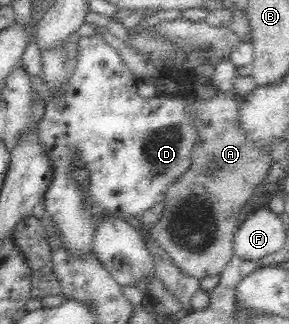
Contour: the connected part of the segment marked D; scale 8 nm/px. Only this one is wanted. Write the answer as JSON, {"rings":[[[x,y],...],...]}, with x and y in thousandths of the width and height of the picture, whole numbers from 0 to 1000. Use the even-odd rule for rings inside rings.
{"rings":[[[349,108],[284,111],[263,133],[260,216],[228,253],[228,281],[159,318],[156,352],[131,377],[118,417],[183,515],[183,562],[145,611],[159,670],[176,670],[218,756],[253,787],[294,787],[325,775],[325,657],[356,670],[398,664],[426,682],[446,679],[446,667],[484,673],[505,648],[564,617],[564,596],[661,512],[661,469],[685,432],[661,330],[640,299],[543,290],[536,299],[491,302],[474,287],[484,244],[446,219],[412,160],[367,133]],[[260,500],[291,512],[308,540],[315,617],[301,636],[284,636],[284,580],[249,549]]]}

